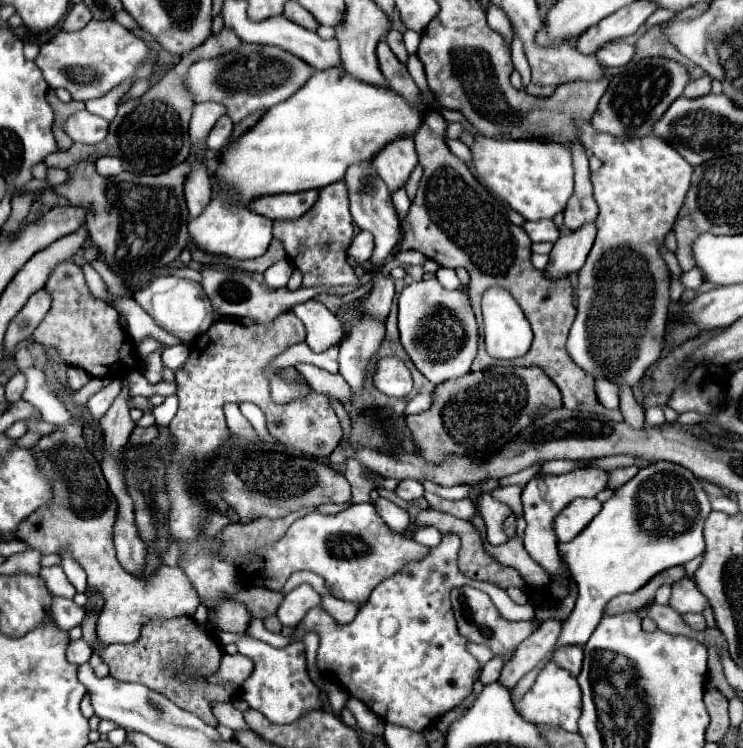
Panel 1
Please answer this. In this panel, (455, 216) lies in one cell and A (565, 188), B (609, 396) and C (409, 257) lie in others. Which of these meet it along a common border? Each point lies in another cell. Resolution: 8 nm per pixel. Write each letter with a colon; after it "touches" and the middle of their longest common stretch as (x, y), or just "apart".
A: touches (487, 188)
B: touches (595, 396)
C: touches (414, 250)

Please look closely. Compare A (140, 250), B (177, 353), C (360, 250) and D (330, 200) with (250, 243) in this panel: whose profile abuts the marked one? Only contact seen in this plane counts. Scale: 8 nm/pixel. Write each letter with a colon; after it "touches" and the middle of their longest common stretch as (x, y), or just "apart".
A: touches (186, 228)
B: apart
C: apart
D: touches (272, 229)

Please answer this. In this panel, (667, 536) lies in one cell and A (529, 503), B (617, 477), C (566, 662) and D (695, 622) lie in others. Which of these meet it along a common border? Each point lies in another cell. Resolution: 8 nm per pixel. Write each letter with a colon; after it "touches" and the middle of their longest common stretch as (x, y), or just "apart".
A: touches (561, 560)
B: touches (627, 481)
C: touches (570, 644)
D: apart

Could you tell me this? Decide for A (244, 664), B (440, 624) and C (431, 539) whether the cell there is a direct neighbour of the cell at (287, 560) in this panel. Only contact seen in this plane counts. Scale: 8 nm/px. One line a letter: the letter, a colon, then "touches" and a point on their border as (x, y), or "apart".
A: apart
B: touches (393, 574)
C: touches (421, 543)

